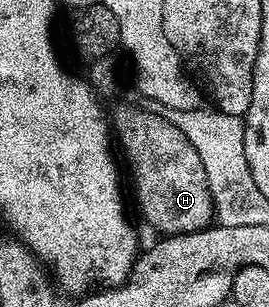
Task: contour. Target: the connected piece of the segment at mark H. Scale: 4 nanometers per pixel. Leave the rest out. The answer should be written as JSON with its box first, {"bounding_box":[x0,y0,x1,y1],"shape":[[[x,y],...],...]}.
{"bounding_box":[113,106,215,236],"shape":[[[119,106],[115,110],[115,122],[113,118],[118,145],[119,142],[123,145],[123,154],[135,176],[135,198],[139,201],[139,210],[144,220],[153,229],[160,230],[158,233],[163,236],[206,230],[215,218],[215,205],[209,192],[205,164],[201,164],[197,148],[185,140],[170,117],[151,110],[142,110],[139,106]]]}

